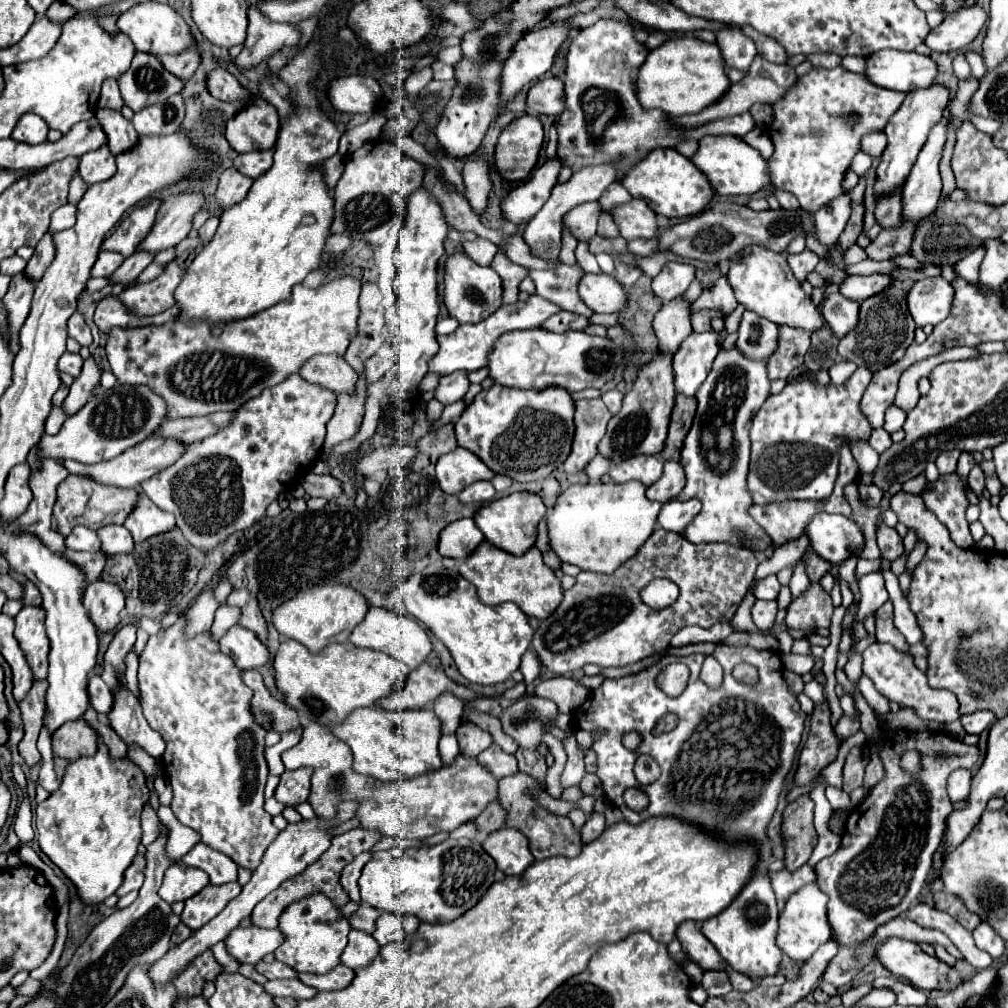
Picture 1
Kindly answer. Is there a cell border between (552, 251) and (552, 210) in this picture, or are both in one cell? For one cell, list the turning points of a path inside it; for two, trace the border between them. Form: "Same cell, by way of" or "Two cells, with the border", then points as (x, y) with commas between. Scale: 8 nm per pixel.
Same cell, by way of (547, 240)

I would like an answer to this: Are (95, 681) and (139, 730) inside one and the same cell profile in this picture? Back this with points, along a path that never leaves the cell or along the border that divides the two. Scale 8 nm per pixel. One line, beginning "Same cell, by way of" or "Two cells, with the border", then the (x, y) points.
Two cells, with the border (108, 714), (111, 712), (111, 709), (113, 709), (113, 705), (115, 702), (114, 688)

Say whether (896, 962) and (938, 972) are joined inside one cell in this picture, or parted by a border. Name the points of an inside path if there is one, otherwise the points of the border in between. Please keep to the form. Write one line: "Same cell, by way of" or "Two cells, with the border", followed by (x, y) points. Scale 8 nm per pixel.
Same cell, by way of (916, 969)

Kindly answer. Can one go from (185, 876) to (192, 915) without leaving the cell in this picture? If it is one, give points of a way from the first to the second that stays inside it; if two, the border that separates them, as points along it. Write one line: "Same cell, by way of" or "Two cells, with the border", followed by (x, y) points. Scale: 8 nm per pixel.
Two cells, with the border (184, 902), (187, 901), (187, 899), (193, 897), (193, 895), (199, 893), (201, 889), (204, 889), (204, 886), (210, 884)

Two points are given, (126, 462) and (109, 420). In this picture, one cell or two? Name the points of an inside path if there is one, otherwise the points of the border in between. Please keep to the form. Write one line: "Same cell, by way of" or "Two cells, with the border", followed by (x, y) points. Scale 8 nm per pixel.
Two cells, with the border (84, 463), (92, 465), (101, 461), (115, 459), (121, 453), (126, 453), (127, 449), (135, 448), (135, 445), (155, 434)

